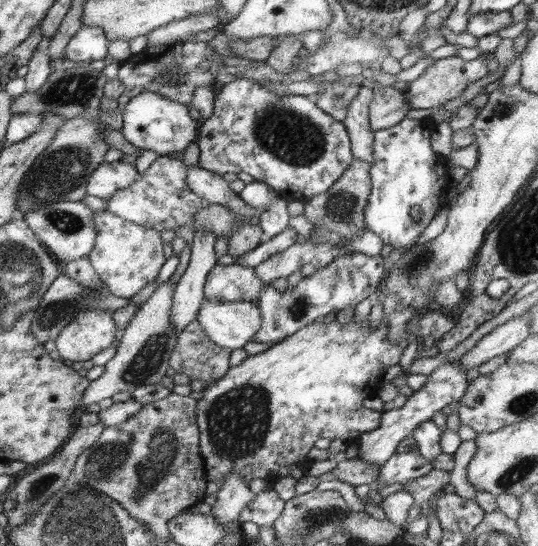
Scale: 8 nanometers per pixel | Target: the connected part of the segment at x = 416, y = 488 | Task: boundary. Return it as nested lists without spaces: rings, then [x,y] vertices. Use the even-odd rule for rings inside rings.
[[[433,468],[424,476],[408,481],[402,490],[410,493],[414,497],[416,505],[421,509],[421,513],[429,517],[431,508],[428,501],[432,499],[436,491],[440,491],[449,483],[450,473],[451,471]]]

